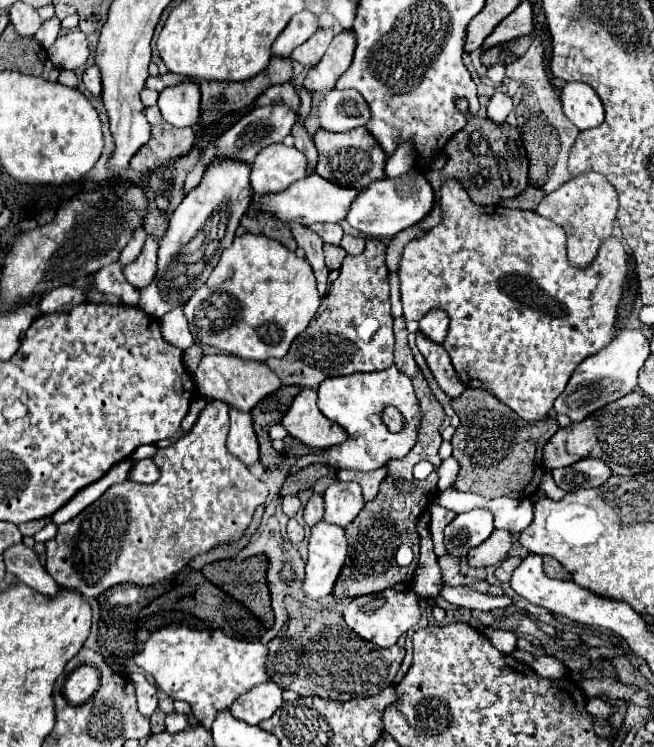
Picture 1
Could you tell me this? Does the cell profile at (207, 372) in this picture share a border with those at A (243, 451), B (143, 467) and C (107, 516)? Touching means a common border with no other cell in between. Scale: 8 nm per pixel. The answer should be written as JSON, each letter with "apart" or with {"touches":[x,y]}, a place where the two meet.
{"A":{"touches":[239,410]},"B":"apart","C":{"touches":[219,401]}}

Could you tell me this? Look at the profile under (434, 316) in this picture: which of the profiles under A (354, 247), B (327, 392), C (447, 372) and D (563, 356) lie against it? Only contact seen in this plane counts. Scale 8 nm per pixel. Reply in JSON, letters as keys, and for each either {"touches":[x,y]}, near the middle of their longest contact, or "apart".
{"A":"apart","B":"apart","C":{"touches":[429,337]},"D":{"touches":[447,315]}}

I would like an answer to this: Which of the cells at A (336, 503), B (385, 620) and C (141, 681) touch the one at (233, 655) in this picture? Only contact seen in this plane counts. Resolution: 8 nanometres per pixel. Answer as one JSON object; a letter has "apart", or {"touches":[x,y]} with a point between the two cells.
{"A":"apart","B":"apart","C":{"touches":[149,678]}}

